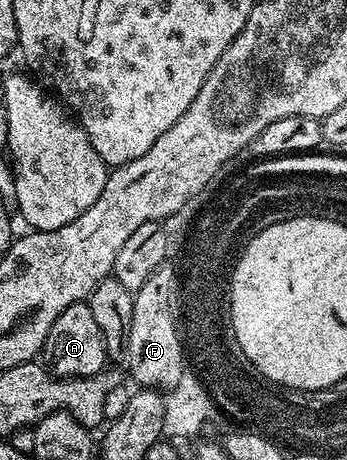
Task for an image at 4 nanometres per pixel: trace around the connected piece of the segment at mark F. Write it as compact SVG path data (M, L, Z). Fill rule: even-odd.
M164 264L156 272L152 272L152 276L148 276L148 280L144 280L144 284L138 290L133 291L134 307L132 308L132 328L130 329L130 335L126 341L126 352L124 355L124 362L130 365L130 374L138 381L137 385L142 388L153 388L159 392L169 392L176 384L177 380L184 369L184 363L182 363L182 356L184 360L184 338L180 333L180 326L178 330L178 282L174 279L174 270L170 267L170 264Z

